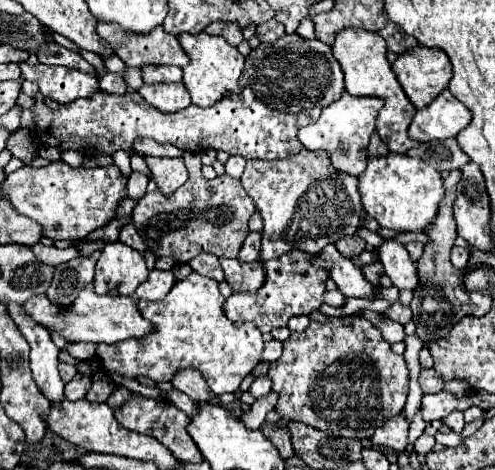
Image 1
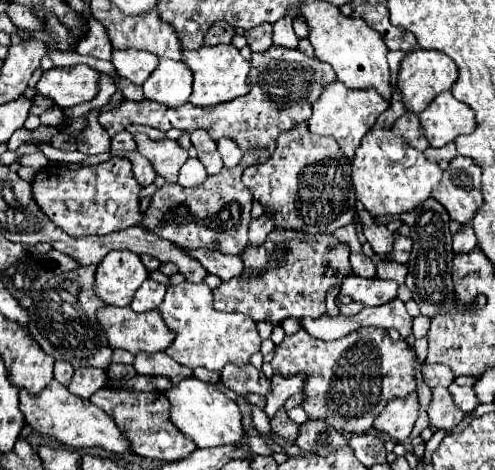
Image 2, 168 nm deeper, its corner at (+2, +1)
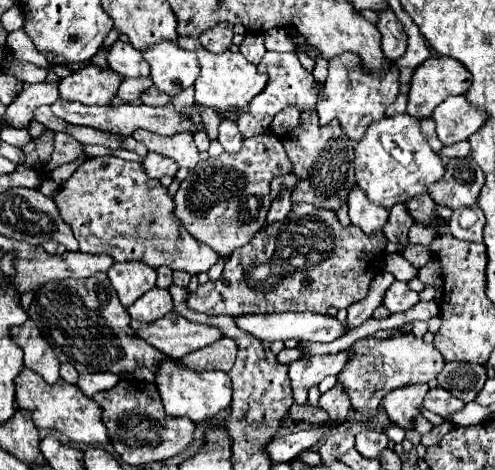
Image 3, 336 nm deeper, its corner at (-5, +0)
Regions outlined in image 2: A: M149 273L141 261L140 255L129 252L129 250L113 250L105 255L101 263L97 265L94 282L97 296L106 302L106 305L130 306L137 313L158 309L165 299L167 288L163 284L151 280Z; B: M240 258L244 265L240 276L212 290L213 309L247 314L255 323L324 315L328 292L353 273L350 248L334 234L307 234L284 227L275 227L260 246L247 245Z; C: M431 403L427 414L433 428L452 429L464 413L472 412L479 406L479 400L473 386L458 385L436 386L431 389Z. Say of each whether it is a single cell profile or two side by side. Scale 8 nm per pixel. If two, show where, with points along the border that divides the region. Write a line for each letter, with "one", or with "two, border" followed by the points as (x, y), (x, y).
A: two, border (148, 277), (134, 292), (130, 305)
B: one
C: two, border (448, 387), (452, 400), (464, 412)

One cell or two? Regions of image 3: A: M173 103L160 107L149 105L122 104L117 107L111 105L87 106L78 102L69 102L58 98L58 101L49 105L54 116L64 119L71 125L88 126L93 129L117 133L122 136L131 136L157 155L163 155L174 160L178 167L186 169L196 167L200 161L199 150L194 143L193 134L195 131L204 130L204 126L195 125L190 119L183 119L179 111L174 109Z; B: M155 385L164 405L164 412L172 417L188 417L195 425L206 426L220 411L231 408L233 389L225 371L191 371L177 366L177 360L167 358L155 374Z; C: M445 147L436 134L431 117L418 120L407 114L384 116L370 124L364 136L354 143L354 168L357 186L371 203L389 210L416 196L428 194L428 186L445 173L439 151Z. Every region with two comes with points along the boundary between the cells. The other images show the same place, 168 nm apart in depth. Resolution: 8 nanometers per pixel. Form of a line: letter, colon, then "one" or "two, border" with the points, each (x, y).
A: two, border (193, 133), (183, 131), (171, 135), (161, 135), (147, 129), (137, 129), (130, 135)
B: one
C: two, border (419, 120), (418, 124), (423, 138), (438, 153)

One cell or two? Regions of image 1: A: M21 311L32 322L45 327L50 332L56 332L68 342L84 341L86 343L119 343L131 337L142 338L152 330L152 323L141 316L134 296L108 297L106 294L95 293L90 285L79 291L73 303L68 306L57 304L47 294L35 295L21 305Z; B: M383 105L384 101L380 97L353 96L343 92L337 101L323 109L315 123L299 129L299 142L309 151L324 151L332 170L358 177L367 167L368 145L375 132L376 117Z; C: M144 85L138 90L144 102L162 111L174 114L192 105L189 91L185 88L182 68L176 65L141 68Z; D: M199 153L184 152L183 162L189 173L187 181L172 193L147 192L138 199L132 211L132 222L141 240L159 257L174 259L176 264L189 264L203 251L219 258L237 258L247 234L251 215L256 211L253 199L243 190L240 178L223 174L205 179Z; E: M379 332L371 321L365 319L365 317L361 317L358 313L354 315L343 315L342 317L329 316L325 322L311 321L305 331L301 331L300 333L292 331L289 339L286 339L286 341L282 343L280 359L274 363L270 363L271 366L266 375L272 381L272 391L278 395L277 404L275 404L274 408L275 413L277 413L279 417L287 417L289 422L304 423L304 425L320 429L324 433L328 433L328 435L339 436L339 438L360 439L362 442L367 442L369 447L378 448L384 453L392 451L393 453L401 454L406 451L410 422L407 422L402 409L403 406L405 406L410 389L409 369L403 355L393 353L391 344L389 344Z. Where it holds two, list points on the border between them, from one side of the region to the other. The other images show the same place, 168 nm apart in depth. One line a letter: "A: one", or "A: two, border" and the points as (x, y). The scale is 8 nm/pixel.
A: one
B: one
C: two, border (181, 82), (169, 81), (144, 84)
D: one
E: two, border (401, 413), (380, 424), (367, 441)

